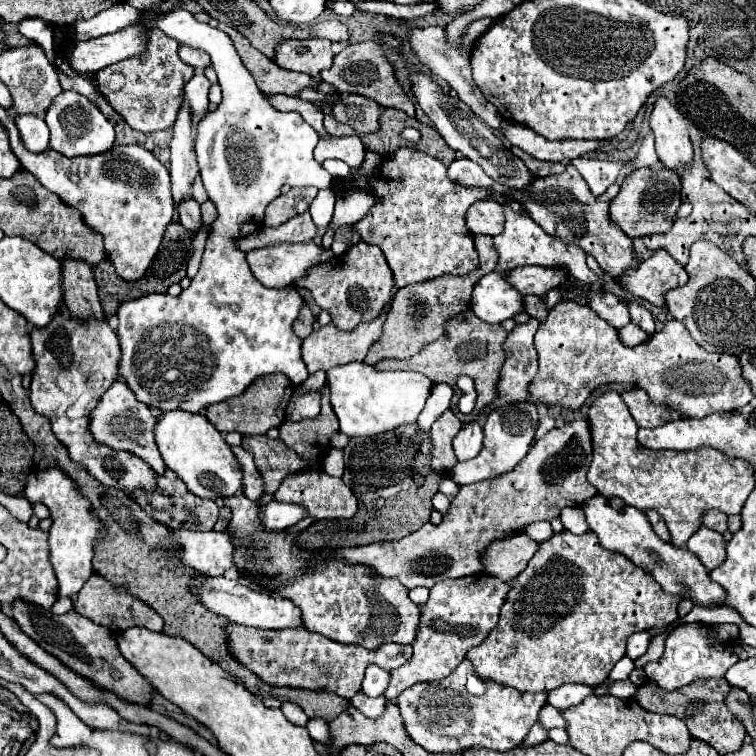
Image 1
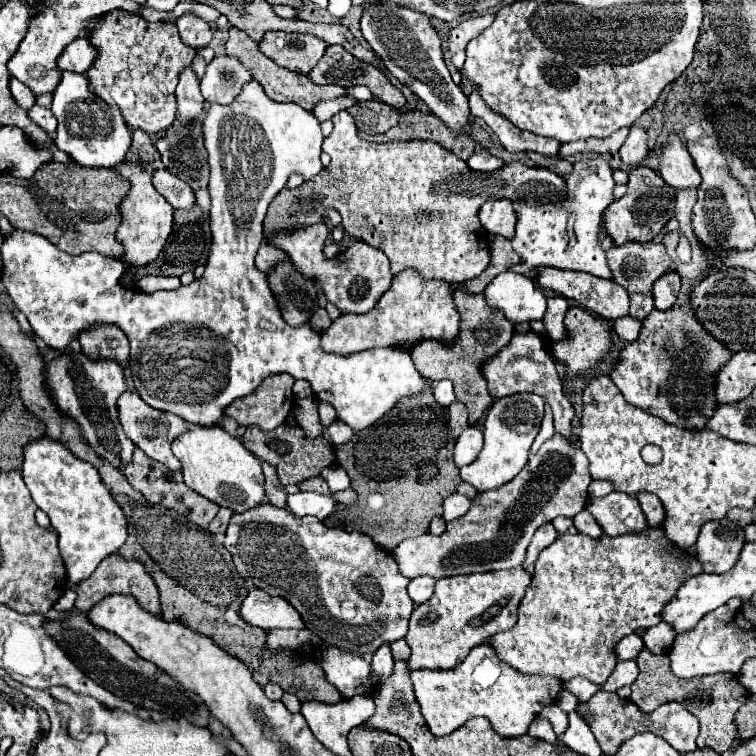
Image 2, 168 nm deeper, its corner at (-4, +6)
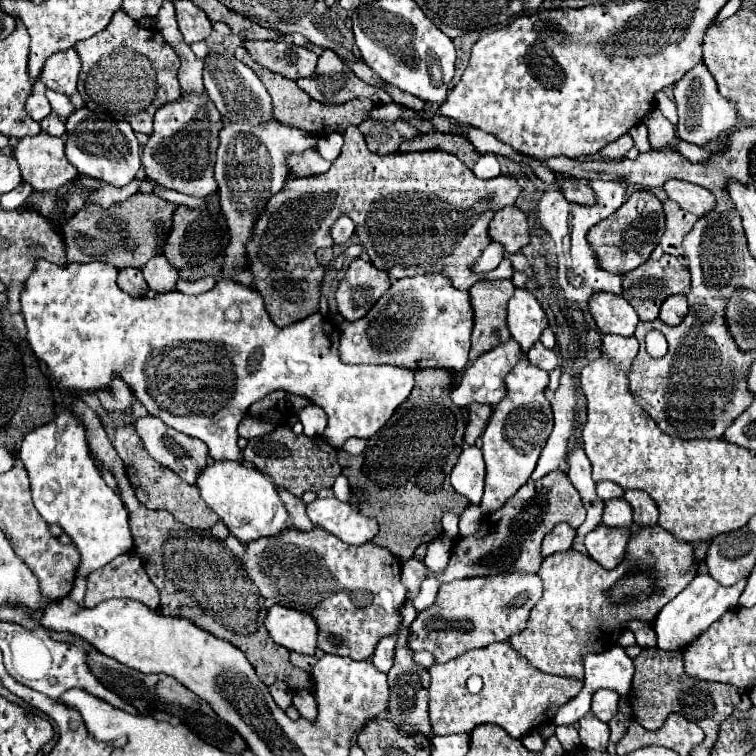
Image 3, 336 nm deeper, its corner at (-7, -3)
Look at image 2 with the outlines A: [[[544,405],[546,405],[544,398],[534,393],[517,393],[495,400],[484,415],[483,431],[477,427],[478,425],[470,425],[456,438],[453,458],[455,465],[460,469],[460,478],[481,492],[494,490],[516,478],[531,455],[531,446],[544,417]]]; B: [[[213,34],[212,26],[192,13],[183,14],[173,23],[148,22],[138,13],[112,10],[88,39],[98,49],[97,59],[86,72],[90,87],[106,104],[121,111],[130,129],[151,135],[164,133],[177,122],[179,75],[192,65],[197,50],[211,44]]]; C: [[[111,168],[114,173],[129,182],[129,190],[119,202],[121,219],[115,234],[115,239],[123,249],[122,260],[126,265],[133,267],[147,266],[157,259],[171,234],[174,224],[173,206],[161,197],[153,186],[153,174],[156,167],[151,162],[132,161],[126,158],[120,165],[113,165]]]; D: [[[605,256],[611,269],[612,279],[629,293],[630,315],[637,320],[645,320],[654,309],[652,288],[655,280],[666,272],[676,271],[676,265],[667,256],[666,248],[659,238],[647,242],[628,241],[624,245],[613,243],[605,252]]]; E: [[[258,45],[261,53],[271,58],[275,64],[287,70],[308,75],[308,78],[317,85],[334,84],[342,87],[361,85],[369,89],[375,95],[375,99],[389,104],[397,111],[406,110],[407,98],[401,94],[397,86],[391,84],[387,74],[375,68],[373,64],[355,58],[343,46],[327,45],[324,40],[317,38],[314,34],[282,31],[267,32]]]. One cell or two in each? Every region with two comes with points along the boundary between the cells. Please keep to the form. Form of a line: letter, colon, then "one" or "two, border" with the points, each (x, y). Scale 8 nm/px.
A: two, border (483, 431), (483, 444), (479, 453), (460, 469)
B: two, border (176, 23), (180, 39), (195, 51)
C: one
D: one
E: two, border (327, 45), (323, 55), (308, 72), (308, 75)

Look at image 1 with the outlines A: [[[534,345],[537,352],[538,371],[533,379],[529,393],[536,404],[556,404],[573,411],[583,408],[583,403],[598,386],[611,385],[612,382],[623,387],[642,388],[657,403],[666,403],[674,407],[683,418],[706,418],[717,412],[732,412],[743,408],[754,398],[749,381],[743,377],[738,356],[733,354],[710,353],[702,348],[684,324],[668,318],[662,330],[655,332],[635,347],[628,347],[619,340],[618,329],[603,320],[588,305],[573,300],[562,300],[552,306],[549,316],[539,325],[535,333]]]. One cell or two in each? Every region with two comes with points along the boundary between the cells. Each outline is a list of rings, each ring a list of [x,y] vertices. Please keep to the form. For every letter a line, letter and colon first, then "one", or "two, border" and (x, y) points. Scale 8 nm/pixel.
A: one

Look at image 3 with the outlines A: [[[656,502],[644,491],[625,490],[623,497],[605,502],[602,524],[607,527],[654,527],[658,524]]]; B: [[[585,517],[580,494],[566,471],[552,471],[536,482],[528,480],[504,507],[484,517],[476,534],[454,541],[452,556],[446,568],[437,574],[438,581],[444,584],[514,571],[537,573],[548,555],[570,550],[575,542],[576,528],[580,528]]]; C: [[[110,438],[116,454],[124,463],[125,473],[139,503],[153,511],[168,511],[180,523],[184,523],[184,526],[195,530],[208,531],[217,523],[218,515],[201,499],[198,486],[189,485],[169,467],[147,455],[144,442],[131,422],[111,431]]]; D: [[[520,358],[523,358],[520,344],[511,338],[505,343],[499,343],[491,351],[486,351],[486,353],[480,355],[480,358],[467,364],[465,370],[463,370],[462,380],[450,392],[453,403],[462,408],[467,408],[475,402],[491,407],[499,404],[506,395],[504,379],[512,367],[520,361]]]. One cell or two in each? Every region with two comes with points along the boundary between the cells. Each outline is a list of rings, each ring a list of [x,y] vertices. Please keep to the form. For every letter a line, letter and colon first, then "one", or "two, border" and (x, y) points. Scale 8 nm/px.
A: two, border (623, 497), (631, 509), (631, 519), (635, 525)
B: two, border (575, 528), (565, 522), (558, 523), (542, 540), (540, 549), (545, 557)
C: one
D: one

